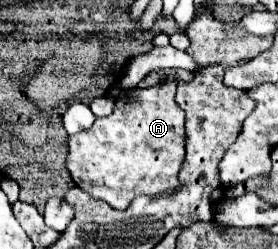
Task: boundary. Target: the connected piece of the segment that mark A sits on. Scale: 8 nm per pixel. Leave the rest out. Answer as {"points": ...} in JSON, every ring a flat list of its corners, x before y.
{"points":[[165,82,165,84,159,84,159,86,151,86,151,88,145,88,145,90,139,90,139,88,133,88,133,90,123,90,121,96,117,98,115,102,115,112,107,118,97,118,92,127,79,134,75,134,69,138,69,158,67,158,67,168,73,176,73,182,87,194,91,194,93,198,99,198,99,200,105,200,111,208,117,208,117,210,125,210,133,198,145,194,145,196,157,196,157,194,163,194,163,192,169,192,169,190,175,190,179,186,179,170,185,162,185,116,183,116,183,110,177,106,175,102,175,90,177,90,177,82]]}

